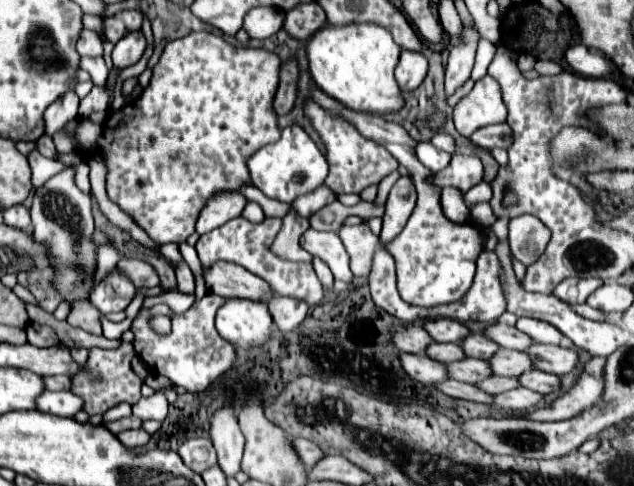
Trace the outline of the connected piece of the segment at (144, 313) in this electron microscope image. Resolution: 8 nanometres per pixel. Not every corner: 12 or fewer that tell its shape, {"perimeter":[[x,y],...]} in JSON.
{"perimeter":[[206,293],[172,331],[148,319],[168,305],[132,321],[136,355],[174,385],[204,391],[232,367],[234,347],[214,315],[224,297]]}

